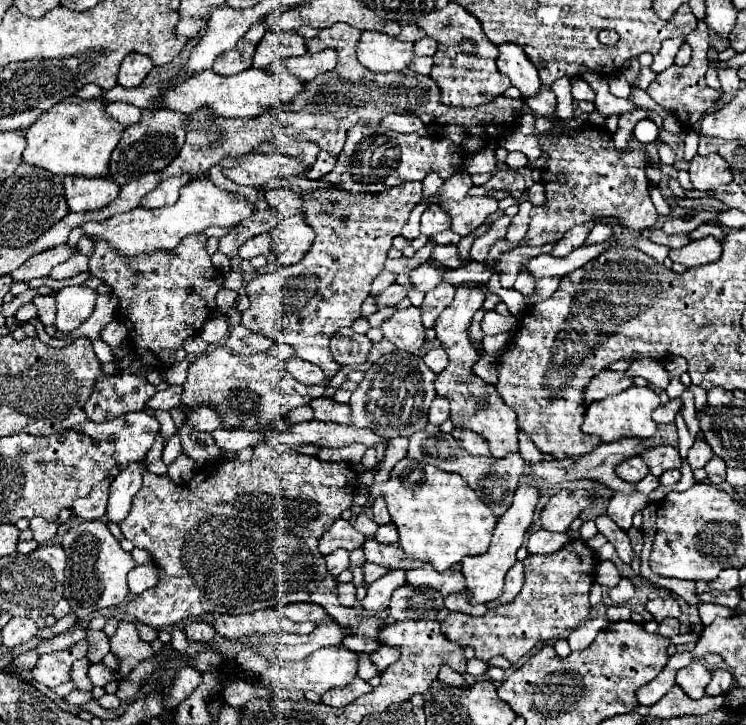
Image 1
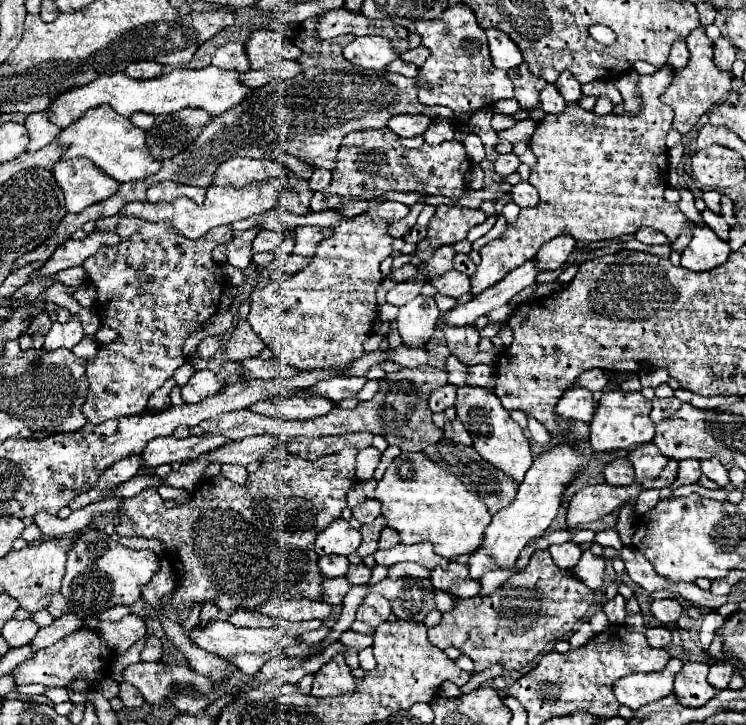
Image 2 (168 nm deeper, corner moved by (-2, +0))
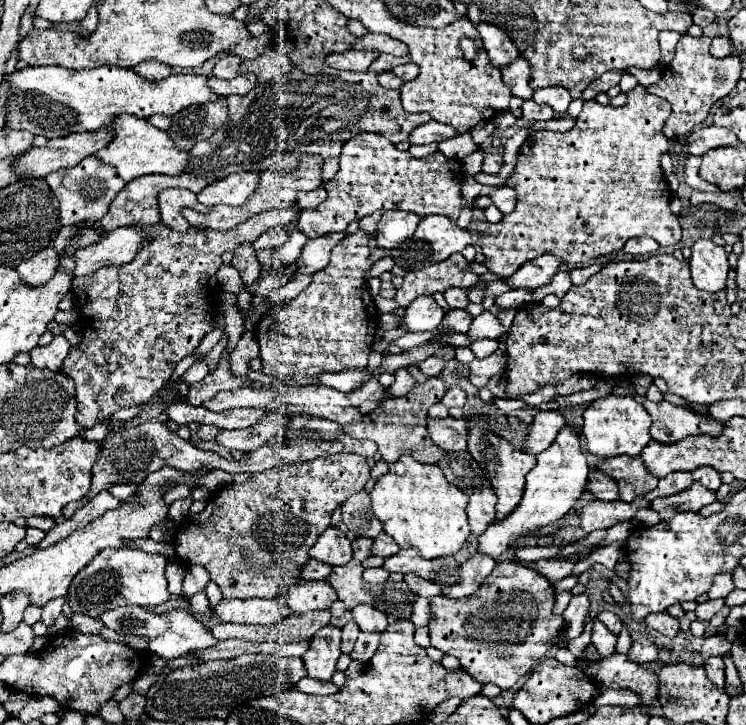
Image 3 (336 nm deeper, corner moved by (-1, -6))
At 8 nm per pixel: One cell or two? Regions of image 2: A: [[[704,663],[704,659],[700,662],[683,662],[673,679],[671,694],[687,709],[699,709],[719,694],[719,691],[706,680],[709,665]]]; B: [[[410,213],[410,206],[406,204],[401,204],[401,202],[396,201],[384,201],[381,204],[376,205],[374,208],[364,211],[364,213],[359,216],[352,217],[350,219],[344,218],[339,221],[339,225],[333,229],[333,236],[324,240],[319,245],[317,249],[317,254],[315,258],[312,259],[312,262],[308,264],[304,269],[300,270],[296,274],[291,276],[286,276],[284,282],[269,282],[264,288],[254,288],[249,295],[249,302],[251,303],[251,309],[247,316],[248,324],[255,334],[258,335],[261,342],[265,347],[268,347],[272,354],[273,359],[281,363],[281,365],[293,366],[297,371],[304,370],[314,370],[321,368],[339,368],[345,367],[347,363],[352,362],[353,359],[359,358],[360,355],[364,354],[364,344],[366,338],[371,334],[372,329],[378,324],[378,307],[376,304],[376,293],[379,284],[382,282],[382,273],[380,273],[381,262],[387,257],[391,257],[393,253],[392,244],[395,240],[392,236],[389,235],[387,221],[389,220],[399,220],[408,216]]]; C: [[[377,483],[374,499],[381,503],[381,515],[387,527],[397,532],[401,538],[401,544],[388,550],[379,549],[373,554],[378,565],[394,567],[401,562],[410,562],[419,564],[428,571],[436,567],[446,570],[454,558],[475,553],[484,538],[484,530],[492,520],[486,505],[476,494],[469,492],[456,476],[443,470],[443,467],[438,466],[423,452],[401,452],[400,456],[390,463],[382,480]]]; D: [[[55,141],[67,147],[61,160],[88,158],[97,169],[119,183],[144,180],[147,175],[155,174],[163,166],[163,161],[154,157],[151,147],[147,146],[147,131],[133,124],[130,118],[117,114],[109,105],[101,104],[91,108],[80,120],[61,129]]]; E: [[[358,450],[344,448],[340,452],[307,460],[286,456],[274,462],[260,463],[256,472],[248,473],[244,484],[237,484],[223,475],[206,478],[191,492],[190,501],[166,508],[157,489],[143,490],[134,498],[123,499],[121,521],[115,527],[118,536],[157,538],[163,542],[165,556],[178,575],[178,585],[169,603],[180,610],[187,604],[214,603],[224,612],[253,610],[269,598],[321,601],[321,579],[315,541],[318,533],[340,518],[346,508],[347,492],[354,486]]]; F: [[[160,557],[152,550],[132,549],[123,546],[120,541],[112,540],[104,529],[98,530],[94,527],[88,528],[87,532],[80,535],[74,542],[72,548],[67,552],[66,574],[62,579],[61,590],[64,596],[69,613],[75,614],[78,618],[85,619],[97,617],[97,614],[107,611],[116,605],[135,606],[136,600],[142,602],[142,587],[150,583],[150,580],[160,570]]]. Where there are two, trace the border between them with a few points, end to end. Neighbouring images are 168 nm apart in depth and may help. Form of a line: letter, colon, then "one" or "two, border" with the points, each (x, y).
A: one
B: one
C: two, border (401, 543), (410, 544), (427, 541), (436, 553), (450, 561)
D: one
E: one
F: one

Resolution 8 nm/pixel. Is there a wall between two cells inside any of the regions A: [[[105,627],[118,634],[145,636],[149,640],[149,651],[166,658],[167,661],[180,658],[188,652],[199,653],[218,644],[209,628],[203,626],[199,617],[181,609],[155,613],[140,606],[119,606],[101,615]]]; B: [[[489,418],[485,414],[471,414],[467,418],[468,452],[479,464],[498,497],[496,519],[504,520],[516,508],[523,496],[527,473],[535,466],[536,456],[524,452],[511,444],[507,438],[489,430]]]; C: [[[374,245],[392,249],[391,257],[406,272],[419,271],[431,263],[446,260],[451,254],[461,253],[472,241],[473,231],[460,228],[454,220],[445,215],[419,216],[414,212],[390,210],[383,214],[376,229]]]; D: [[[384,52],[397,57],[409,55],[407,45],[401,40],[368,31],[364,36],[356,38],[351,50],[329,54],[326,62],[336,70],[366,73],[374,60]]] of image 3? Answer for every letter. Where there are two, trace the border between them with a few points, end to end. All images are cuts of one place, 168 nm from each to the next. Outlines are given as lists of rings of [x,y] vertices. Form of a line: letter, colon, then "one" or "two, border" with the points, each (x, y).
A: one
B: one
C: two, border (422, 217), (412, 236), (403, 244), (392, 249)
D: two, border (352, 48), (376, 50), (379, 53)

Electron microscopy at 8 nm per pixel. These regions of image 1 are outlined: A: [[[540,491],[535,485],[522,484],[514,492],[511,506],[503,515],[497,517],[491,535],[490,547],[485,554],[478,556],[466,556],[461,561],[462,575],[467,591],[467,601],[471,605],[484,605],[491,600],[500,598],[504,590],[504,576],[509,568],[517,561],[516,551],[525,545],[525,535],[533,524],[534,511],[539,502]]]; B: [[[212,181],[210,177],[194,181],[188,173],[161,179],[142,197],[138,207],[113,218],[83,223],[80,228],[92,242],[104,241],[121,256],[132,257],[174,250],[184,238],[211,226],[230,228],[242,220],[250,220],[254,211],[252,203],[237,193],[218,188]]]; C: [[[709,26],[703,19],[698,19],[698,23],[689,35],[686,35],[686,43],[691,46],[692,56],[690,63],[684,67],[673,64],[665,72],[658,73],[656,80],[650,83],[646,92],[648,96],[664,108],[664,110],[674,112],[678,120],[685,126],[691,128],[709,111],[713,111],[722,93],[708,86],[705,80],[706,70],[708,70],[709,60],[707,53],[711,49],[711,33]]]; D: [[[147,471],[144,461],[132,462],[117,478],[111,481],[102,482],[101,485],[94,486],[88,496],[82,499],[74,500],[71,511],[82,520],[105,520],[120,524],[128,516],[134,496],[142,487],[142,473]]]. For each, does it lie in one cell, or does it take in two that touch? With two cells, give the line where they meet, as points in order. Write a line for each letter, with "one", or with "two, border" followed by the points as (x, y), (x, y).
A: one
B: two, border (191, 179), (178, 191), (177, 200), (171, 204), (154, 208), (141, 207), (139, 204)
C: one
D: two, border (111, 481), (106, 491), (105, 517)

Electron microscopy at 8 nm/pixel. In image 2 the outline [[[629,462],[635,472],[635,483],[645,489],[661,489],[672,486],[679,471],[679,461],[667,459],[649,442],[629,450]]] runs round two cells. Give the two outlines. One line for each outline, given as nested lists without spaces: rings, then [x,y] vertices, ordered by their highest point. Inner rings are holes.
[[[653,442],[635,446],[629,450],[626,458],[632,463],[635,483],[641,485],[647,480],[658,478],[668,462],[668,459],[656,450]]]
[[[668,459],[666,466],[660,472],[660,476],[656,479],[650,479],[642,483],[642,487],[645,489],[661,489],[672,486],[672,483],[676,480],[679,471],[679,461]]]

